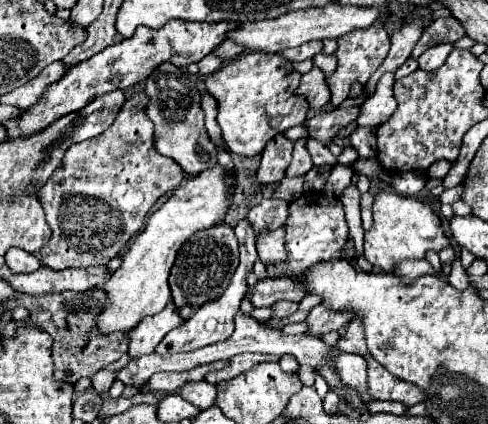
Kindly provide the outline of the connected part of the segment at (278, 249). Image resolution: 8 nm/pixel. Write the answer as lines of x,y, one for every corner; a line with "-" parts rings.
279,227
275,231
261,231
255,239
257,243
257,253
259,259
269,267
269,265
283,265
287,261
287,251
285,251
285,227

